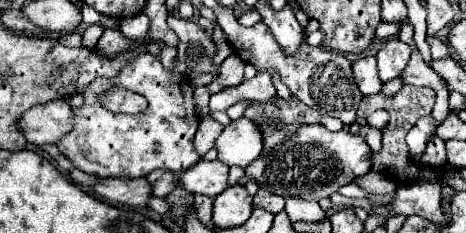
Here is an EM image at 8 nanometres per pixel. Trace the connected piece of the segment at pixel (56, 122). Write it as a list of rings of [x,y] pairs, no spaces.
[[[53,100],[29,108],[29,112],[17,120],[17,128],[25,140],[35,146],[55,144],[65,132],[69,132],[71,116],[71,106],[65,100]]]

